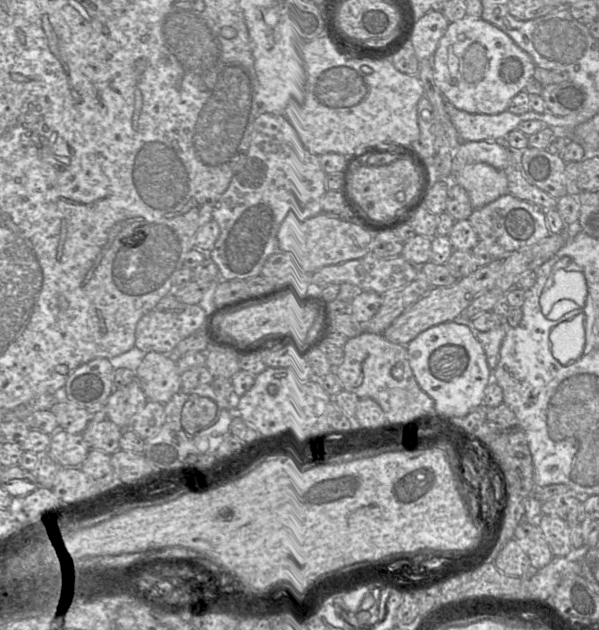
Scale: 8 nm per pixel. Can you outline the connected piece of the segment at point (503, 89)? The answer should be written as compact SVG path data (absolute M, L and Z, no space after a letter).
M466 16L451 22L440 39L432 61L433 77L446 101L459 110L471 114L496 115L508 110L511 100L533 78L536 65L502 30L482 18Z

